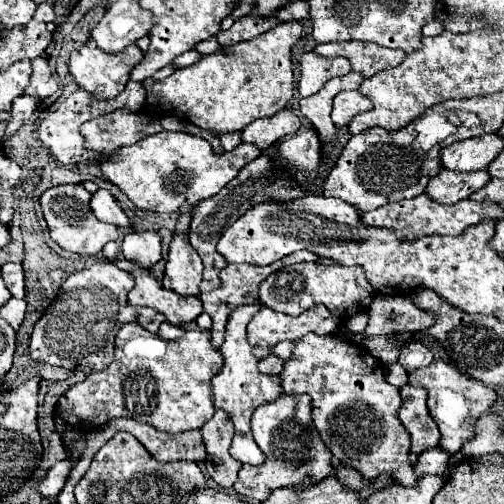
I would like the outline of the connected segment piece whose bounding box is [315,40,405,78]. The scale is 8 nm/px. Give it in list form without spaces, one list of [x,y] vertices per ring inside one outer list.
[[[331,42],[331,44],[319,44],[315,48],[321,56],[345,56],[353,70],[359,72],[363,78],[371,78],[379,74],[379,70],[393,68],[405,60],[403,50],[389,50],[381,48],[371,42]]]

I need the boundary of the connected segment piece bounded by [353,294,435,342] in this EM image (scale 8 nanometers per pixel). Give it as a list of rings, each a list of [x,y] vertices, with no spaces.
[[[377,294],[371,304],[369,324],[363,332],[353,336],[353,342],[363,342],[363,338],[385,336],[393,332],[421,332],[433,326],[433,322],[433,314],[421,312],[407,296]]]

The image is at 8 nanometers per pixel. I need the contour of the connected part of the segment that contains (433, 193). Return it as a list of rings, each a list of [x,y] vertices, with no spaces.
[[[441,168],[437,176],[433,176],[425,188],[425,194],[439,204],[455,204],[459,200],[469,198],[475,190],[483,188],[491,180],[489,172],[453,172]]]

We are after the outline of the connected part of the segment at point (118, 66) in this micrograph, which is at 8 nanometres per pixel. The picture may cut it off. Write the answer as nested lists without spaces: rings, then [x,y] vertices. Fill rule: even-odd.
[[[83,44],[81,48],[77,48],[71,54],[69,70],[71,70],[71,74],[75,76],[75,80],[77,80],[77,84],[81,88],[85,88],[87,92],[95,94],[97,98],[109,100],[109,98],[115,98],[125,88],[125,84],[129,82],[129,74],[133,70],[133,66],[139,64],[141,58],[143,58],[143,52],[135,44],[127,46],[123,52],[117,52],[117,54],[107,54],[101,48],[97,48],[97,46]]]

